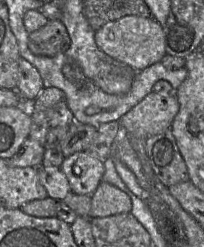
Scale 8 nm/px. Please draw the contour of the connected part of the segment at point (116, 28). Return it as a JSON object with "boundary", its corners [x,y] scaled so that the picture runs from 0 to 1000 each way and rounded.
{"boundary":[[[603,65],[578,81],[520,93],[466,126],[461,154],[490,202],[662,287],[784,251],[814,219],[799,105],[745,69]]]}

